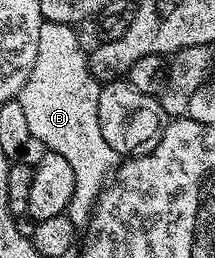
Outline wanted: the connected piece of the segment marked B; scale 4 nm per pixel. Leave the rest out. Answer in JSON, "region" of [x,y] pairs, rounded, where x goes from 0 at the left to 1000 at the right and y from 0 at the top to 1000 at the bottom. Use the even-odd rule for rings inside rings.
{"region":[[[200,81],[186,109],[181,190],[163,252],[135,287],[130,318],[88,357],[84,384],[126,453],[130,504],[144,531],[186,539],[214,558],[219,585],[260,589],[312,616],[349,678],[353,725],[326,771],[307,833],[344,868],[349,888],[395,888],[419,860],[423,818],[498,698],[530,674],[558,628],[549,593],[521,581],[465,508],[460,481],[460,349],[470,322],[419,279],[414,221],[381,178],[340,97]]]}

